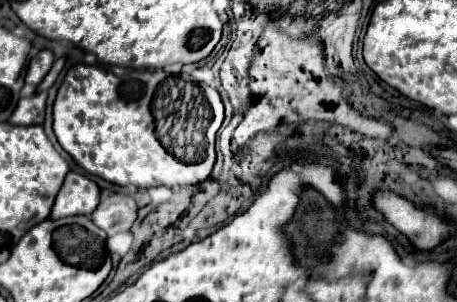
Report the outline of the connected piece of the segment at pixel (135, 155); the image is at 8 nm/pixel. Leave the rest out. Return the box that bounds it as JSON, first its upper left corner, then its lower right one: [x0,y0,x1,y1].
[54,65,216,187]

